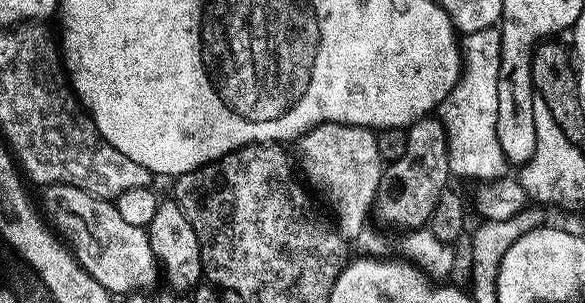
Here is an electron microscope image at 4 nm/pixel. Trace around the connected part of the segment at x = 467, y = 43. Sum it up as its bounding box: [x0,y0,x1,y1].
[438,27,509,183]

